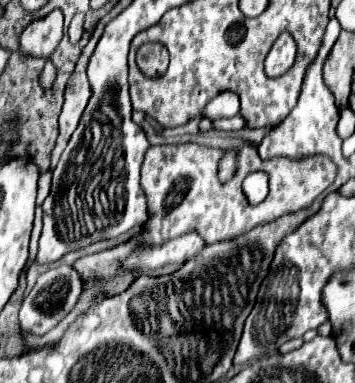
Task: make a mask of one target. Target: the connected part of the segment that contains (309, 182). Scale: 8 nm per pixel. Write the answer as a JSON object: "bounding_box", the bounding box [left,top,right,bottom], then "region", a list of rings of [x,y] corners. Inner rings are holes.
{"bounding_box":[141,144,337,246],"region":[[[163,144],[151,146],[145,152],[145,160],[141,166],[141,188],[147,194],[151,220],[145,226],[143,244],[161,246],[175,236],[197,232],[203,236],[207,244],[219,240],[231,240],[231,236],[239,236],[259,224],[267,224],[277,220],[283,214],[305,210],[313,204],[313,200],[325,192],[335,176],[337,166],[327,160],[327,156],[309,156],[303,160],[291,158],[275,158],[261,160],[255,148],[237,148],[237,172],[229,182],[219,182],[219,160],[225,150],[213,150],[197,144]],[[263,170],[269,176],[269,196],[265,204],[251,206],[241,190],[247,174]]]}

